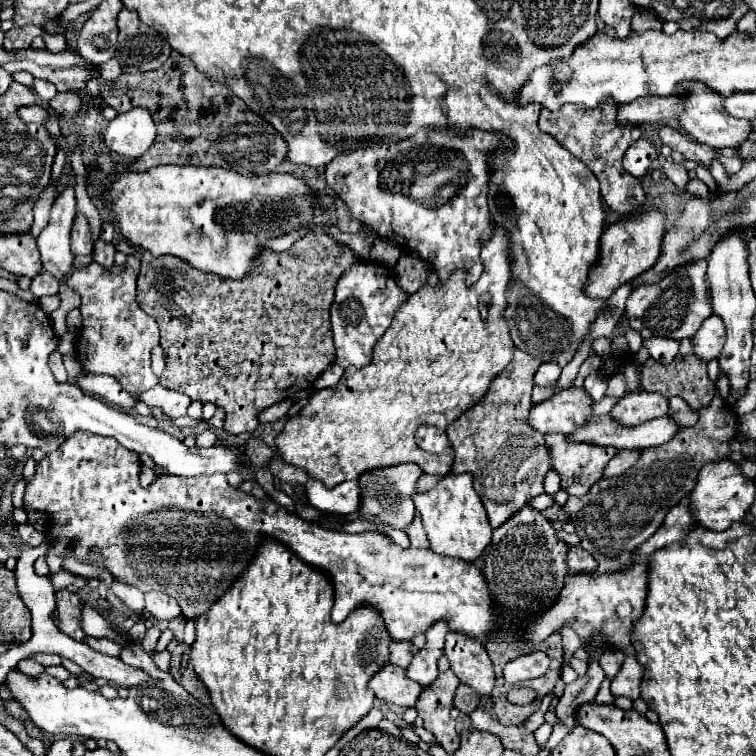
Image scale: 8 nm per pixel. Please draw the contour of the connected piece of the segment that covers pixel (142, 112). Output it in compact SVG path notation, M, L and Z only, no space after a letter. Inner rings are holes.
M135 107L127 113L119 113L107 125L103 139L111 153L137 159L153 145L155 123L145 107Z

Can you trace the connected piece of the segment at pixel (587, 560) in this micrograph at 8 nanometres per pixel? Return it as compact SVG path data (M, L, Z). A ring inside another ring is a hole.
M569 547L567 563L569 563L569 569L575 573L593 573L595 565L597 565L593 555L589 551L585 551L583 547Z

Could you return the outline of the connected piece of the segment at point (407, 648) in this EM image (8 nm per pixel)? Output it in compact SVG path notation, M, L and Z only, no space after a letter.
M403 641L403 643L395 643L391 647L391 663L393 665L401 665L401 667L407 667L411 661L413 661L413 649L411 649L411 641Z

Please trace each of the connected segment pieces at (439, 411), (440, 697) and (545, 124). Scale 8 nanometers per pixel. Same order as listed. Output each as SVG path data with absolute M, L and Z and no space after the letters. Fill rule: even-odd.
M491 223L491 227L493 231L489 243L481 243L483 275L475 283L467 285L467 271L457 269L447 281L437 281L435 285L425 283L417 293L413 293L407 303L399 307L383 337L375 343L371 363L361 369L347 367L337 385L317 391L299 411L299 415L287 421L285 429L275 439L277 453L285 461L303 467L311 477L323 481L325 487L335 487L343 481L357 479L371 467L387 467L399 463L417 463L429 475L449 473L454 461L452 449L447 449L441 455L423 452L413 439L417 427L427 423L445 429L459 415L477 405L487 393L491 379L507 367L515 351L515 345L509 337L509 325L505 321L507 283L513 281L509 231L497 223ZM483 293L491 295L487 319L483 319L479 311L479 297Z
M445 671L437 677L435 683L423 691L417 711L425 723L425 729L435 735L439 745L447 753L455 753L459 749L459 735L455 731L455 721L449 717L453 707L453 695L459 685L459 679L453 671Z
M607 103L607 107L579 107L579 105L563 105L559 111L541 111L539 115L539 129L555 137L567 151L571 151L579 161L583 161L599 179L603 189L611 189L611 193L601 193L609 209L633 215L641 211L645 203L645 193L641 189L641 181L627 173L621 165L625 151L629 145L635 143L635 129L633 127L619 127L615 123L615 103Z

